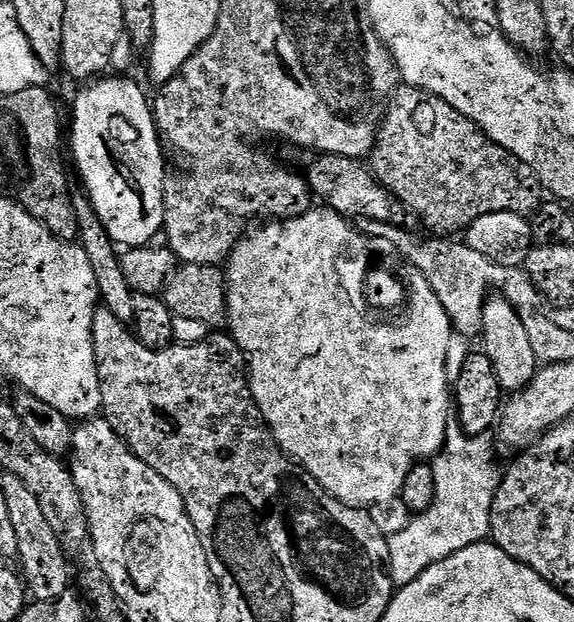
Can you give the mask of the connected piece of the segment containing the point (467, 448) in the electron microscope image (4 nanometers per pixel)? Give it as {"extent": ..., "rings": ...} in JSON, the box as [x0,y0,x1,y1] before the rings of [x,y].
{"extent":[389,419,503,586],"rings":[[[451,419],[447,423],[445,446],[431,461],[433,481],[437,484],[433,489],[433,502],[410,525],[403,526],[397,534],[389,537],[389,574],[394,586],[415,583],[415,579],[419,579],[419,575],[423,575],[427,567],[447,559],[455,551],[463,551],[463,547],[471,547],[490,536],[491,511],[503,476],[502,466],[497,466],[497,461],[493,458],[493,449],[495,450],[494,442],[488,436],[472,437],[465,433],[457,419]]]}

